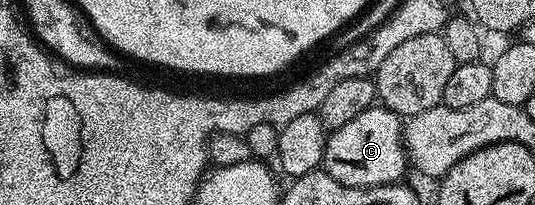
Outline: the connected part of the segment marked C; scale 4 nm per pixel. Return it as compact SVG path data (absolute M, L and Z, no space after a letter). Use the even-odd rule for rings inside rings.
M368 107L359 117L329 131L325 140L325 162L323 170L335 181L348 187L382 187L388 183L399 183L406 178L407 156L403 138L403 119L386 107Z

